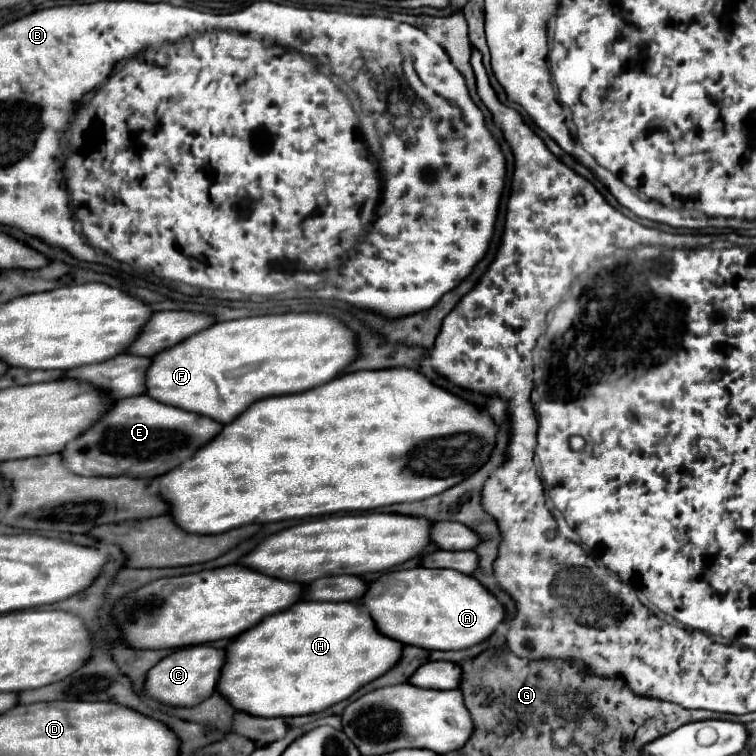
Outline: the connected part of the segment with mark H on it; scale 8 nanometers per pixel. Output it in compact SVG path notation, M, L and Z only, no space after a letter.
M301 601L295 603L293 607L289 607L289 611L281 611L277 615L269 615L269 619L263 619L257 627L243 631L239 637L235 637L227 647L225 647L225 675L221 675L221 683L217 683L217 693L227 699L227 703L237 709L237 711L245 711L249 715L257 715L257 717L295 717L295 715L309 715L309 713L317 713L317 711L325 711L327 707L351 697L355 691L359 691L363 685L367 685L369 681L385 675L401 657L401 649L403 645L381 635L375 627L371 617L363 611L363 607L359 607L359 603L349 601L349 603L321 603L321 601Z

